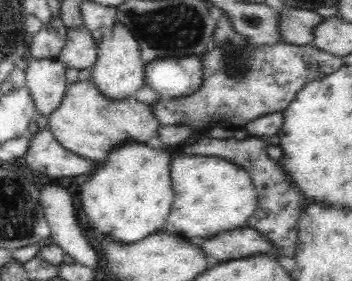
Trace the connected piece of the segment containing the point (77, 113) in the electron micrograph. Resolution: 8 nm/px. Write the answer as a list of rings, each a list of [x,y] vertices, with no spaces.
[[[93,82],[69,84],[59,108],[49,115],[49,128],[63,148],[79,156],[103,162],[109,152],[127,142],[156,144],[161,121],[153,115],[151,105],[139,102],[135,96],[113,100],[101,94]]]

